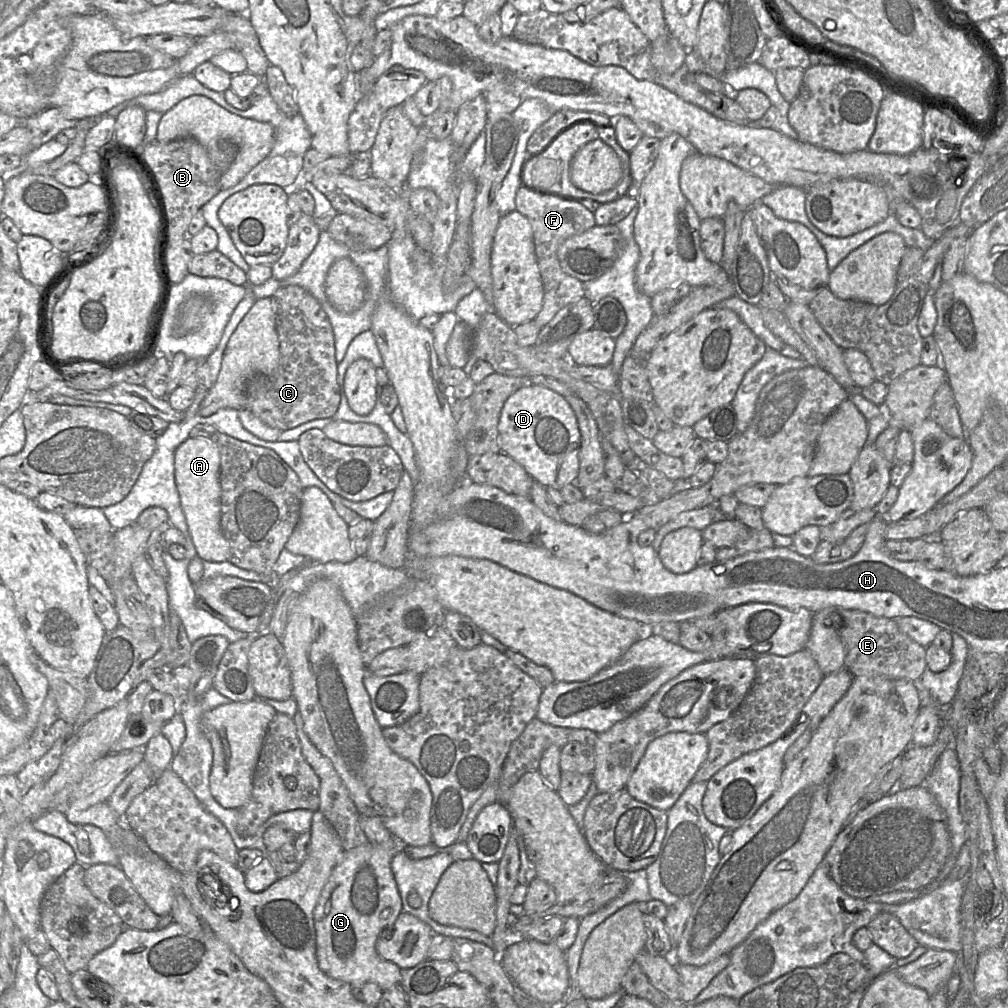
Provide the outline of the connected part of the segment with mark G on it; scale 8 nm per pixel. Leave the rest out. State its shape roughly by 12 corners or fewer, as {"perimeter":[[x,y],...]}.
{"perimeter":[[343,852],[314,910],[316,957],[353,986],[400,986],[376,951],[402,912],[391,860]]}

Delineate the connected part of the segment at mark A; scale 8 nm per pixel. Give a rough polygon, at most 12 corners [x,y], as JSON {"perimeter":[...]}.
{"perimeter":[[208,438],[175,451],[197,556],[225,562],[221,457]]}

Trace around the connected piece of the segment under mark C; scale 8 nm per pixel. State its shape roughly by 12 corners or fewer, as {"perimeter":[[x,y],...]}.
{"perimeter":[[300,286],[273,295],[279,364],[246,409],[285,431],[340,403],[333,329]]}

